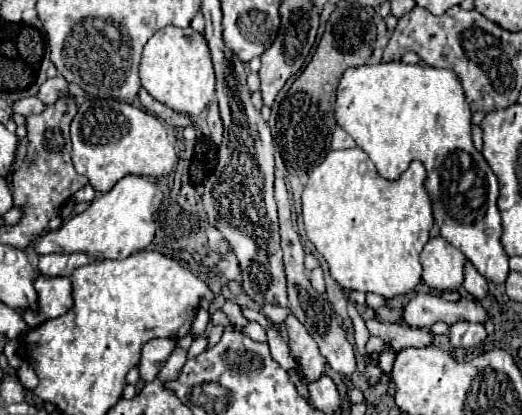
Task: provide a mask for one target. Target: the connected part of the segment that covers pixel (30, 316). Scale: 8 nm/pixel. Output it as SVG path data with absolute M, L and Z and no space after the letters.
M37 275L35 289L39 293L39 311L41 311L41 315L21 311L23 319L27 321L29 327L37 327L41 321L65 315L73 307L71 281L67 277L43 277L43 275Z

